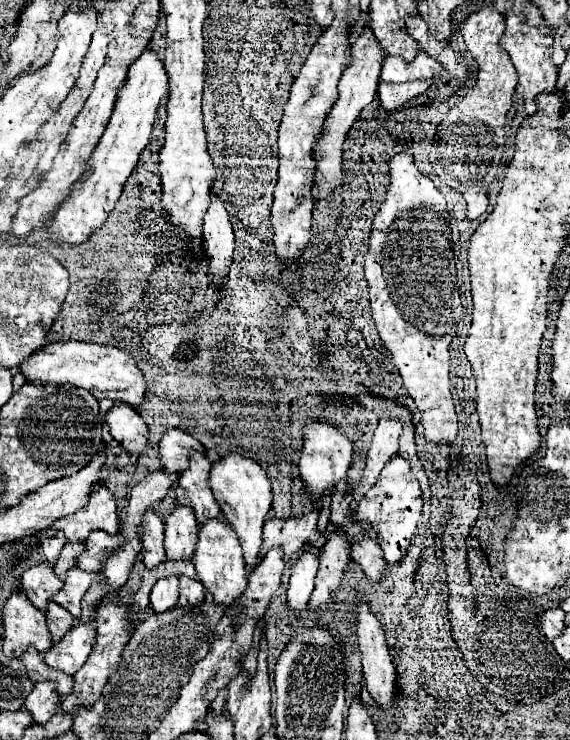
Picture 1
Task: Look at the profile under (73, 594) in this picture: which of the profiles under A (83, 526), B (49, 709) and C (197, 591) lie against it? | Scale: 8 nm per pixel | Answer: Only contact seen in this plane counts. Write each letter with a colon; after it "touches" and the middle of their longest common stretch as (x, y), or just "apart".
A: apart
B: apart
C: apart

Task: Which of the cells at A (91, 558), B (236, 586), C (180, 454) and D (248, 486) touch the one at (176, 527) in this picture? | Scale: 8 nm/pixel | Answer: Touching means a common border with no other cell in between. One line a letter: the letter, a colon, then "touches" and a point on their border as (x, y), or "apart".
A: apart
B: touches (196, 541)
C: apart
D: apart

